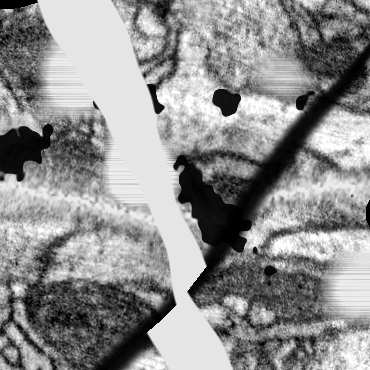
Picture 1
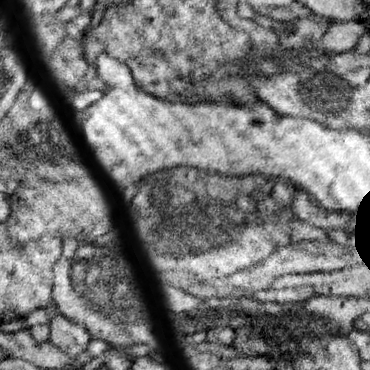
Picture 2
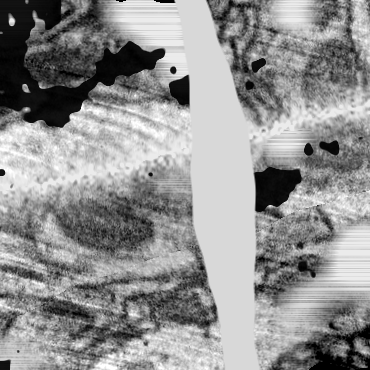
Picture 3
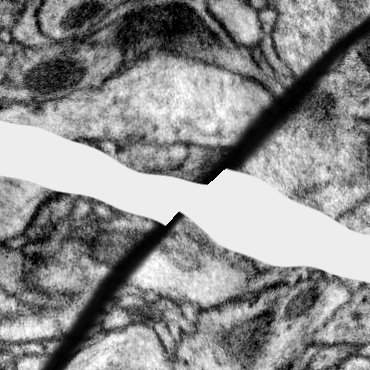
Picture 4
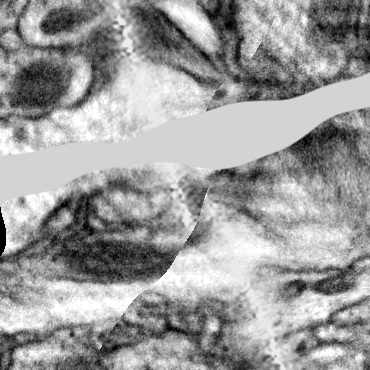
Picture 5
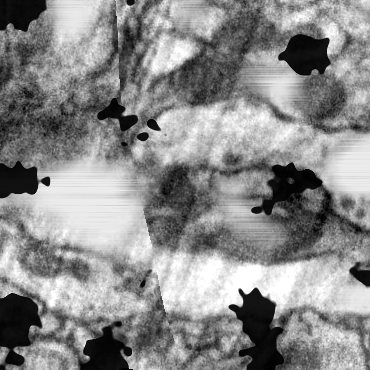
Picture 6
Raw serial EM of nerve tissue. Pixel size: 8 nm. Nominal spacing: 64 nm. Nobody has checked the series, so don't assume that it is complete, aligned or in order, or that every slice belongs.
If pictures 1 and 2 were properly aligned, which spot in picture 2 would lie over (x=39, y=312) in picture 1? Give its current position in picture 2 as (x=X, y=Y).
(x=82, y=279)

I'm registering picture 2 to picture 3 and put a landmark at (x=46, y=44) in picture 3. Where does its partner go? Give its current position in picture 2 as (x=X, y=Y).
(x=254, y=42)

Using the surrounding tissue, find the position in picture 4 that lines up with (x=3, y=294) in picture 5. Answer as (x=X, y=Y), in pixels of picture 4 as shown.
(x=7, y=294)

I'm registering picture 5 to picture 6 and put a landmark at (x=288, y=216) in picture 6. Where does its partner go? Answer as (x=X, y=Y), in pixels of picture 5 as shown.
(x=87, y=241)

